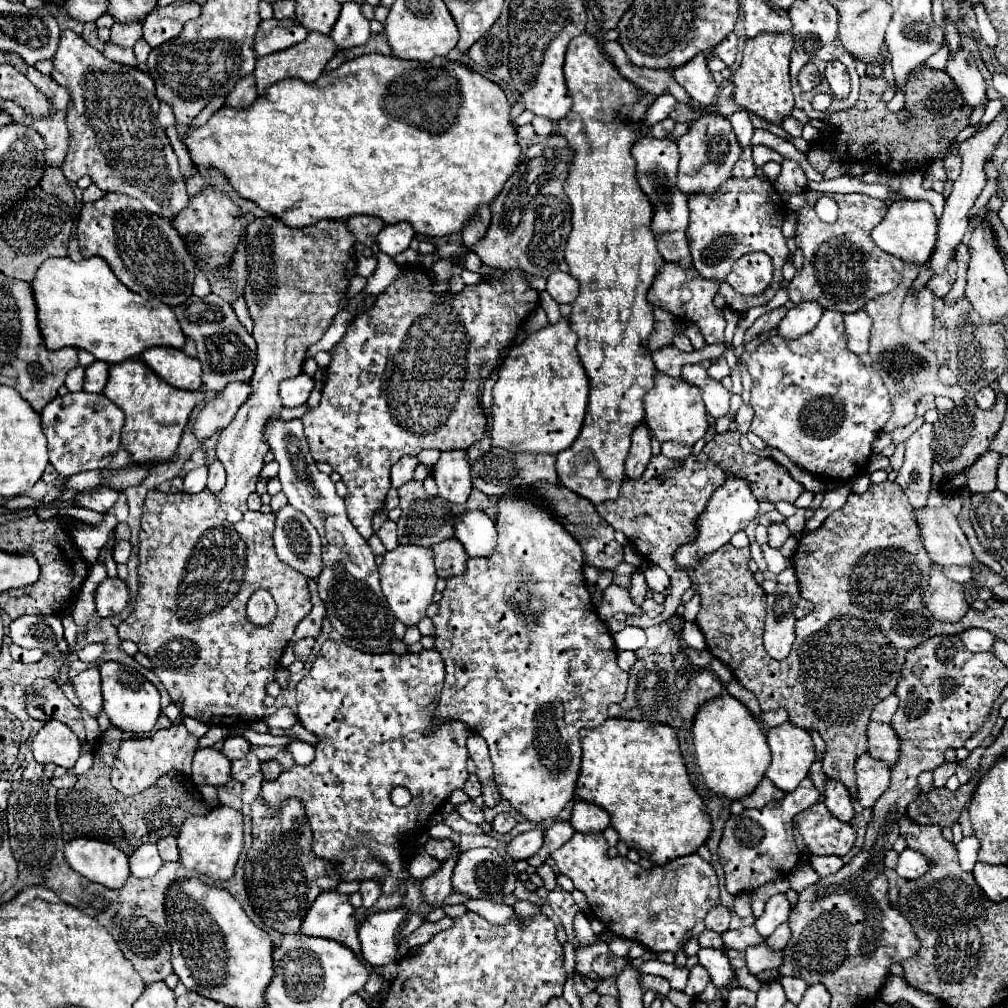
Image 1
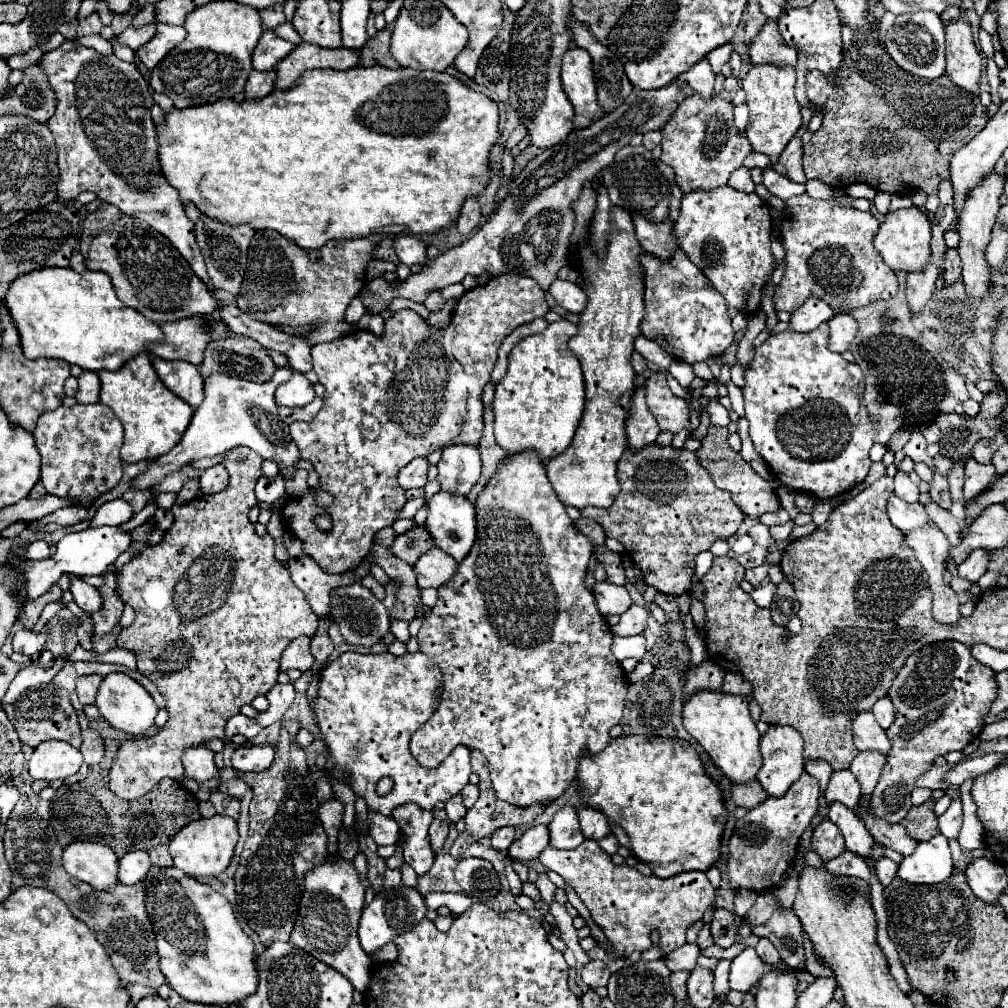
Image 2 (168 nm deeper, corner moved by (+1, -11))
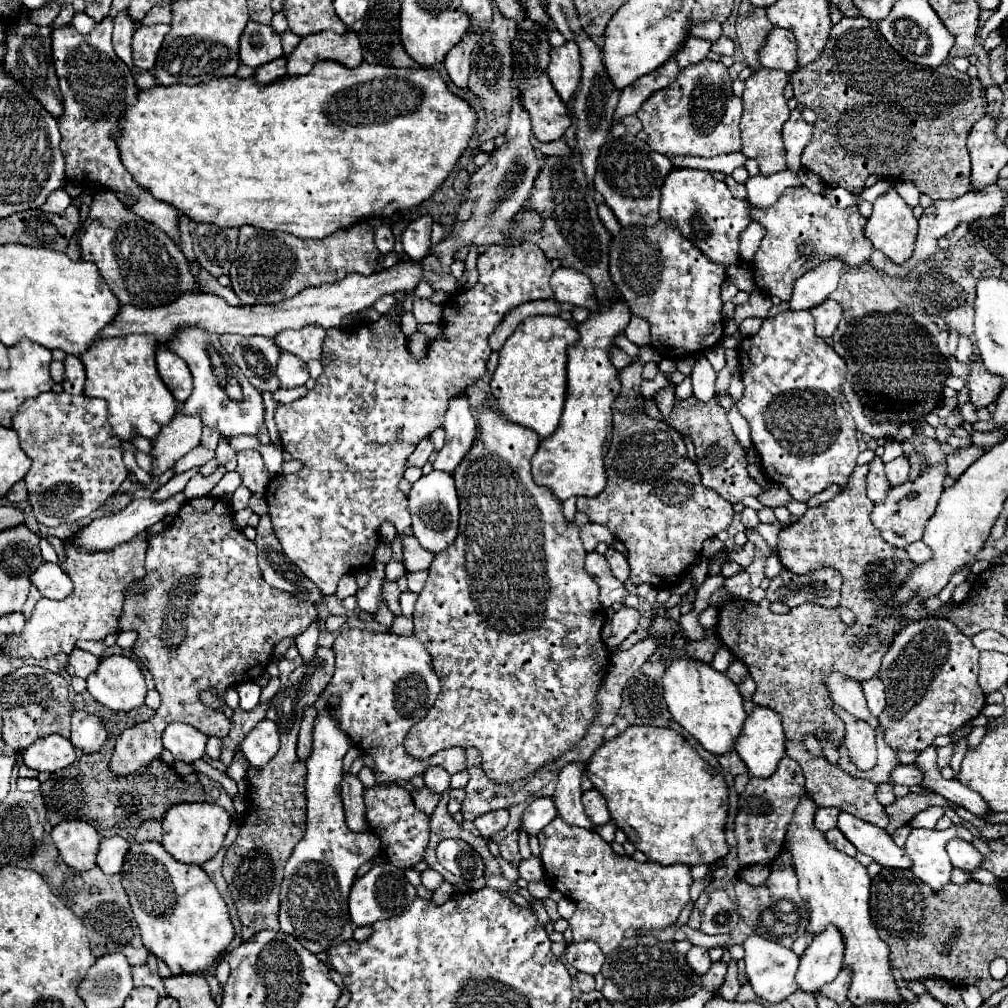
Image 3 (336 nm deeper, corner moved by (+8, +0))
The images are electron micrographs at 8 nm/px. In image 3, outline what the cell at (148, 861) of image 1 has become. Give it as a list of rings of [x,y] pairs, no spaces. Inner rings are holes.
[[[121,836],[101,838],[99,852],[97,852],[97,866],[105,874],[119,874],[123,868],[123,860],[125,860],[127,850],[129,850],[129,842],[123,840]]]

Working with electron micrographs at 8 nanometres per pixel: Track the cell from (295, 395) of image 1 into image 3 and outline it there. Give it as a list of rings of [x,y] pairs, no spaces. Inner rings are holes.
[[[281,352],[277,362],[277,376],[281,380],[281,388],[297,388],[309,380],[309,370],[305,360],[297,360],[291,352]]]

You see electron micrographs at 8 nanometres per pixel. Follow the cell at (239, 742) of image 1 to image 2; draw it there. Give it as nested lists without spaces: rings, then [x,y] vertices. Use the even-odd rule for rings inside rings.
[[[244,745],[232,753],[232,767],[238,771],[264,771],[272,765],[274,749],[268,745]]]

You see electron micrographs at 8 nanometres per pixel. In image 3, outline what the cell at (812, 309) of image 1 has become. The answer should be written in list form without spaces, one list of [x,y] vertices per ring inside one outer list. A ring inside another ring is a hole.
[[[833,258],[825,260],[825,264],[817,264],[817,268],[813,268],[811,272],[805,272],[805,276],[795,282],[791,310],[809,310],[815,304],[825,302],[837,288],[843,268],[845,262],[841,258]]]

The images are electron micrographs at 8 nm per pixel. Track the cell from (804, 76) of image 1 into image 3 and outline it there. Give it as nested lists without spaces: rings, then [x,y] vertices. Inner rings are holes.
[[[863,16],[859,18],[843,18],[841,22],[837,22],[831,28],[829,40],[821,52],[821,56],[817,60],[813,60],[813,64],[807,64],[805,68],[799,68],[793,76],[791,76],[791,84],[795,90],[795,98],[805,104],[807,108],[817,112],[817,122],[815,132],[813,132],[813,140],[805,146],[803,154],[801,154],[801,164],[803,168],[815,172],[817,176],[821,176],[821,180],[831,186],[831,188],[847,188],[849,192],[857,192],[861,194],[861,188],[865,184],[865,180],[871,174],[877,176],[891,176],[893,180],[909,180],[913,182],[921,194],[931,196],[931,200],[953,200],[957,196],[963,196],[965,192],[969,192],[969,176],[971,176],[971,160],[969,160],[969,152],[967,152],[967,136],[969,130],[973,128],[973,124],[987,112],[987,100],[977,100],[977,95],[981,92],[982,86],[978,79],[967,76],[965,72],[955,70],[951,64],[941,64],[937,68],[925,68],[919,64],[913,64],[909,60],[905,60],[899,52],[895,52],[887,40],[881,36],[877,22],[865,20]]]

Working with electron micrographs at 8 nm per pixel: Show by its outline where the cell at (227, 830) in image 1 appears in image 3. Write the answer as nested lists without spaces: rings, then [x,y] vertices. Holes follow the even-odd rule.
[[[181,802],[171,806],[163,816],[163,840],[165,850],[185,864],[205,864],[223,846],[225,834],[231,826],[231,816],[217,804],[211,802]]]

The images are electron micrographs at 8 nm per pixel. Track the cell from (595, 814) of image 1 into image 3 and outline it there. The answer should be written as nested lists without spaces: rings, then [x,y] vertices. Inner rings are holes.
[[[595,788],[583,792],[583,806],[585,806],[585,814],[591,818],[591,822],[595,826],[607,824],[611,820],[611,814],[607,810],[607,802]]]

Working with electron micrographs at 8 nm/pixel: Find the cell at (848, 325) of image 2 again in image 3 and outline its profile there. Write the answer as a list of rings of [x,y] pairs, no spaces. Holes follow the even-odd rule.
[[[825,300],[825,302],[817,304],[817,306],[813,306],[809,312],[815,318],[815,334],[819,338],[833,336],[833,332],[837,328],[837,322],[843,316],[841,306],[837,302],[833,302],[833,300]]]

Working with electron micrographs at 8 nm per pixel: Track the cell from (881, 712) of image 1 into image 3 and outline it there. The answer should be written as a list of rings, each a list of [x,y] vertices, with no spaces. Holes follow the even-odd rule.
[[[871,678],[863,682],[863,692],[869,704],[869,710],[873,712],[873,716],[879,716],[879,712],[885,708],[885,688],[883,682],[879,678]]]

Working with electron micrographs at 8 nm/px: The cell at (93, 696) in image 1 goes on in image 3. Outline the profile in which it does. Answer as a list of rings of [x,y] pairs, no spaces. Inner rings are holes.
[[[73,648],[73,652],[67,656],[67,674],[69,676],[81,676],[87,678],[91,672],[95,672],[99,666],[99,658],[91,652],[85,652],[81,648]]]

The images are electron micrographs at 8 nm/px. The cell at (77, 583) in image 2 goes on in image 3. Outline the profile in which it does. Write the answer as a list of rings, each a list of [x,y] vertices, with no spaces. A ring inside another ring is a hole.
[[[43,562],[37,568],[37,572],[33,572],[31,584],[39,588],[41,596],[51,600],[63,600],[73,592],[71,578],[57,564],[47,564],[47,562]]]

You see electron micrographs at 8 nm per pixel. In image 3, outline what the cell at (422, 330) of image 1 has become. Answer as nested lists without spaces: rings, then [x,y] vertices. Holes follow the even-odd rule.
[[[521,242],[519,246],[509,246],[509,248],[505,248],[505,246],[489,246],[485,250],[485,254],[481,254],[477,258],[477,270],[479,270],[479,282],[471,290],[455,294],[445,304],[445,308],[443,308],[443,338],[431,342],[431,346],[427,350],[427,356],[421,362],[417,362],[413,358],[413,354],[407,350],[405,334],[401,332],[401,322],[391,320],[389,316],[383,316],[379,322],[363,322],[363,324],[359,324],[359,326],[355,326],[351,330],[349,328],[327,330],[327,338],[325,338],[325,358],[327,360],[323,362],[323,368],[325,368],[323,376],[317,380],[315,388],[307,392],[307,396],[295,400],[293,404],[281,404],[277,408],[277,412],[275,412],[275,422],[277,422],[279,434],[281,434],[281,444],[293,456],[293,460],[299,460],[303,464],[303,468],[299,472],[295,472],[295,474],[279,474],[279,476],[273,478],[273,482],[269,482],[267,492],[265,492],[265,500],[267,500],[267,506],[269,506],[269,518],[271,518],[271,524],[273,524],[273,532],[275,532],[277,540],[283,546],[283,552],[289,556],[291,562],[295,562],[303,570],[303,574],[309,580],[313,580],[317,584],[317,588],[325,596],[335,594],[337,582],[339,582],[339,578],[343,574],[367,570],[373,564],[373,554],[375,554],[375,548],[379,544],[379,526],[383,522],[391,522],[399,534],[403,534],[403,532],[407,532],[411,528],[411,516],[409,516],[409,510],[407,510],[407,496],[397,486],[399,486],[399,482],[404,476],[406,460],[409,458],[409,454],[413,452],[413,448],[419,444],[421,438],[429,436],[435,428],[439,428],[443,424],[441,414],[437,410],[437,402],[439,402],[439,398],[443,398],[447,394],[449,382],[463,382],[463,378],[469,378],[469,368],[473,368],[475,362],[483,362],[483,370],[485,370],[485,362],[489,360],[489,354],[491,354],[487,338],[499,326],[499,322],[503,320],[503,316],[511,308],[515,308],[515,306],[519,306],[523,302],[531,302],[531,300],[553,298],[553,290],[549,286],[549,278],[553,274],[551,260],[545,256],[545,252],[541,252],[541,248],[537,248],[531,242]]]

